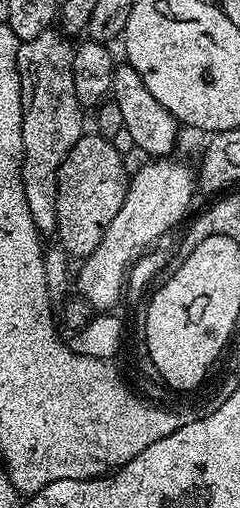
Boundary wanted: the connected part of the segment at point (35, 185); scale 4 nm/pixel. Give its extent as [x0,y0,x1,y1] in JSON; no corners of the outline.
[18,27,84,235]

